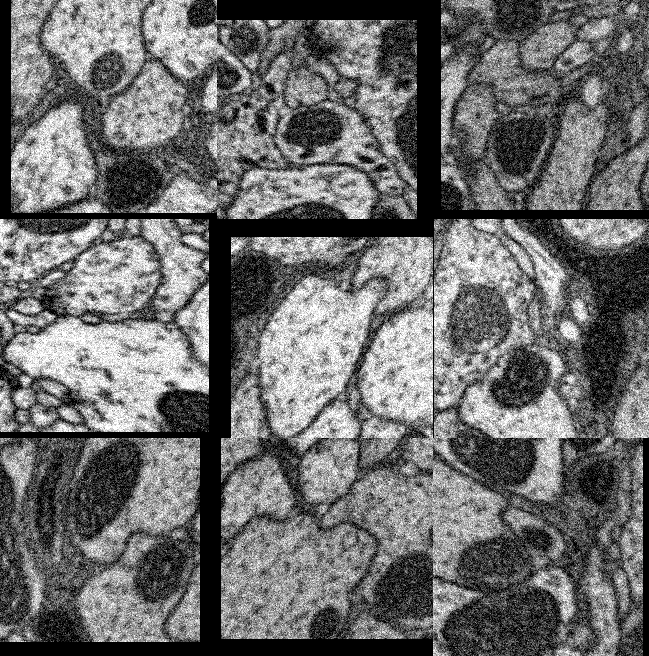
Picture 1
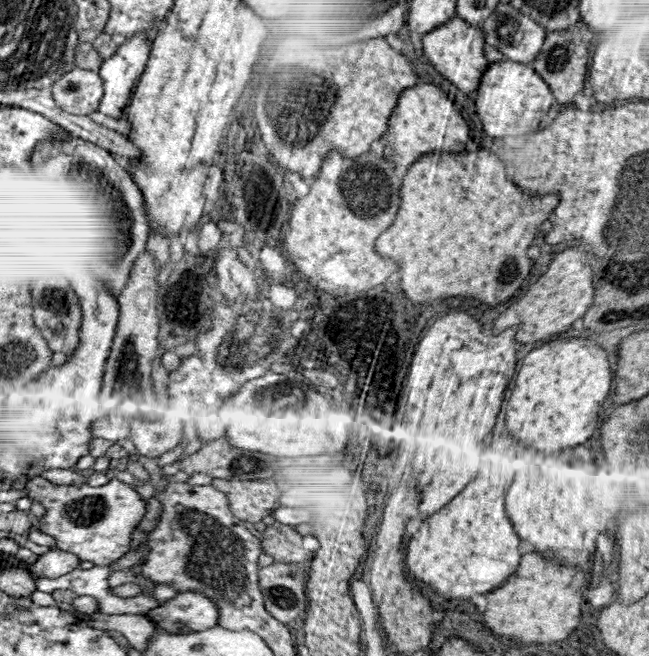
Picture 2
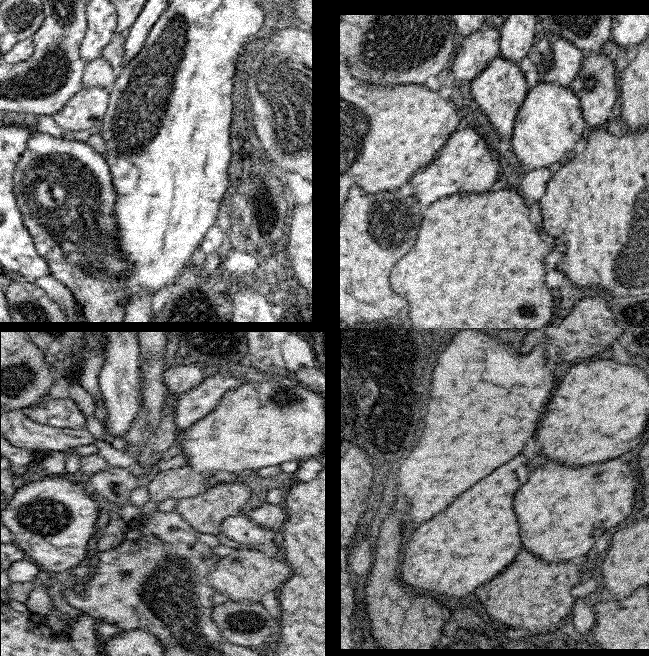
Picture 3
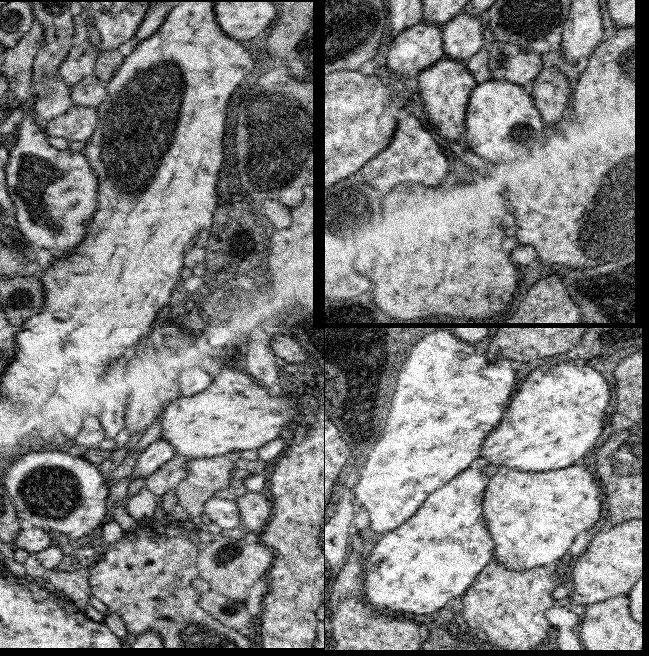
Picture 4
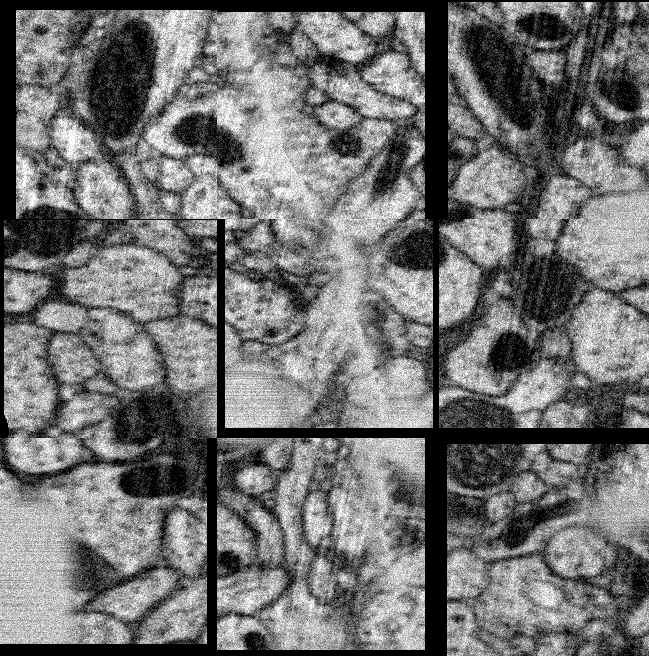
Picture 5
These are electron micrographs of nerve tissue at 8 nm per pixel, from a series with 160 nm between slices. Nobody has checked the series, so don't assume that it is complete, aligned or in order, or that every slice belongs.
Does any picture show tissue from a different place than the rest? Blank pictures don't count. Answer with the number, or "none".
5

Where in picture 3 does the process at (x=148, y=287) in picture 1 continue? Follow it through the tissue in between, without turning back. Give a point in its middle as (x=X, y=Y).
(x=49, y=516)

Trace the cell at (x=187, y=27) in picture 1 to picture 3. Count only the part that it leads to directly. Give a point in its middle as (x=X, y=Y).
(x=562, y=509)

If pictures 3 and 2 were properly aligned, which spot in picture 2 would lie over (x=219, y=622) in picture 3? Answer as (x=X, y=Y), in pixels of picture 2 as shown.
(x=252, y=597)

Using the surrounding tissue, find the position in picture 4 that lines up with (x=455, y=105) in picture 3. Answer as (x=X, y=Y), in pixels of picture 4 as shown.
(x=404, y=78)

